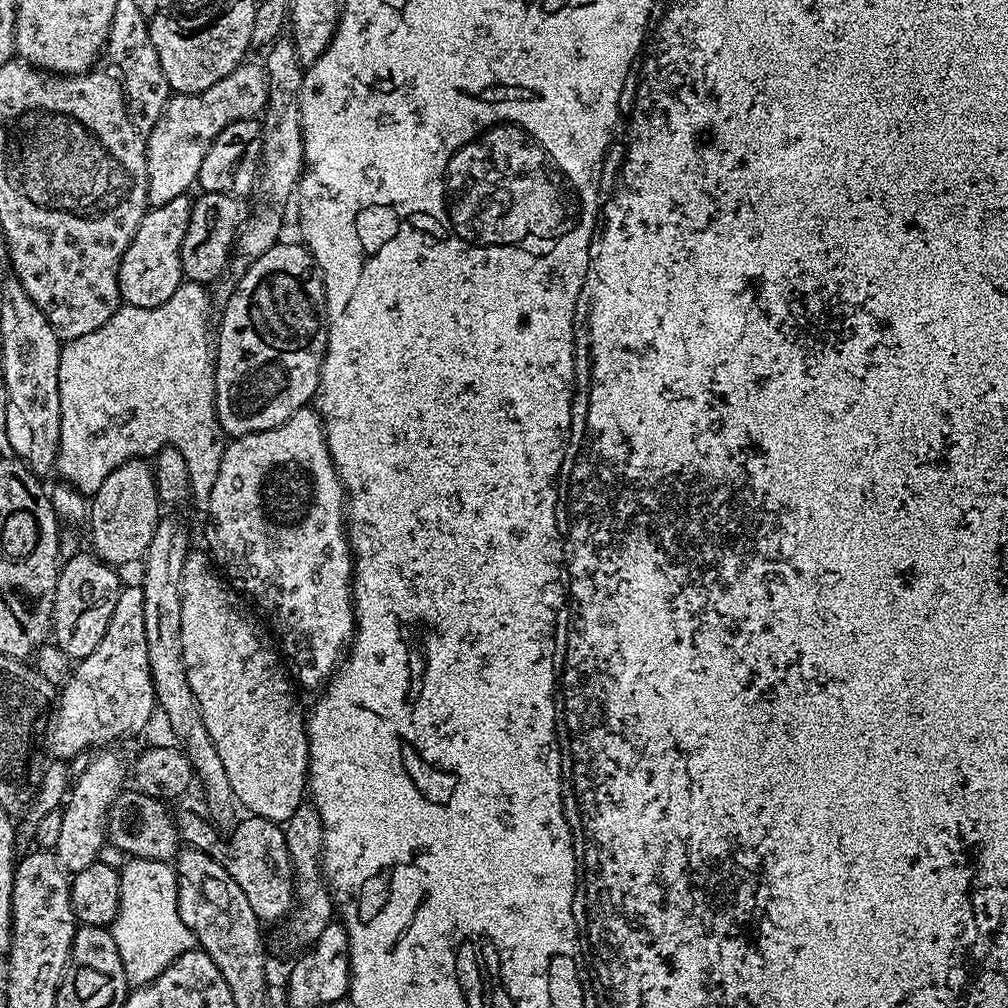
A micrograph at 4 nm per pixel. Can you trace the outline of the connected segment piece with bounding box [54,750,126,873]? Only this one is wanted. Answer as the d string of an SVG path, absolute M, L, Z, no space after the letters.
M104 750L93 755L84 774L75 777L62 808L62 830L54 849L61 868L77 873L101 859L100 851L106 848L108 811L125 787L124 776L126 780L126 764L124 768L112 750Z

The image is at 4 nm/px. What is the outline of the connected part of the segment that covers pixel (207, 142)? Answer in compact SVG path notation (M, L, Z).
M218 82L205 92L182 92L168 97L168 105L162 110L158 122L148 135L148 202L153 209L163 209L163 204L172 204L188 187L193 187L198 178L198 170L202 166L202 158L206 158L206 150L230 126L229 120L208 120L208 104L212 96L218 92Z

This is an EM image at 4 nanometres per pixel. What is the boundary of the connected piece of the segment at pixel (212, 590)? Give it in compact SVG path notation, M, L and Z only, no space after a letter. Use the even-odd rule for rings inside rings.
M189 551L182 566L182 662L186 666L190 690L194 690L194 698L202 710L206 734L210 734L210 742L214 742L214 750L218 750L218 758L222 758L222 766L230 777L230 790L234 790L237 805L245 813L287 822L294 810L298 810L298 806L306 800L306 712L300 709L293 677L269 629L262 623L261 617L256 617L247 606L245 597L214 571L214 561L207 551Z

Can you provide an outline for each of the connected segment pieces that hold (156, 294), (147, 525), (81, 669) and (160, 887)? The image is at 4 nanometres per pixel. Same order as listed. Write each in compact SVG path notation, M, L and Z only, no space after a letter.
M156 210L145 212L126 254L122 254L122 262L118 270L118 286L120 287L121 301L130 306L153 308L162 306L174 290L182 282L180 270L180 247L184 237L184 224L164 224Z
M147 459L127 460L98 486L90 500L92 520L91 551L106 564L121 566L143 561L154 538L156 524L162 515L162 504L156 493L156 473Z
M121 587L120 597L114 606L114 614L110 618L110 626L106 626L106 634L102 634L102 642L86 659L79 661L71 669L58 692L60 705L56 708L56 717L48 728L49 757L68 762L79 752L99 749L101 746L112 746L115 740L128 736L131 732L140 732L148 724L152 711L157 711L156 691L152 681L152 671L146 650L146 614L144 613L143 587Z
M167 860L127 861L125 868L119 869L120 874L120 905L118 914L110 925L114 942L118 942L118 954L122 954L122 966L126 970L129 985L149 984L184 952L191 952L197 947L196 935L189 930L186 922L178 914L178 882L175 867Z

